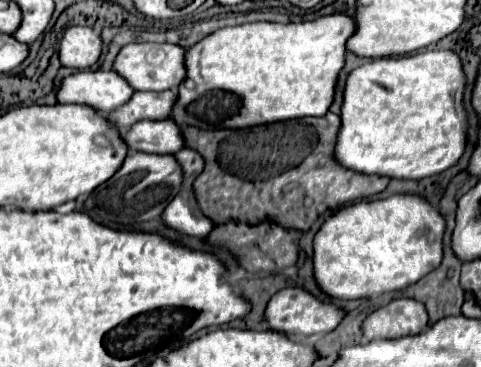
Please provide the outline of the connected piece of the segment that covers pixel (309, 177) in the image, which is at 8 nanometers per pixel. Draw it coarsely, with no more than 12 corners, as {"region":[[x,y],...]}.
{"region":[[340,116],[184,128],[214,224],[308,230],[390,178],[338,166]]}

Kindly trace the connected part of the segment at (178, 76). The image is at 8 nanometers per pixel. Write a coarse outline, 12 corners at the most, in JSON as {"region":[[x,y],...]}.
{"region":[[136,42],[114,70],[134,90],[172,90],[186,80],[186,48]]}

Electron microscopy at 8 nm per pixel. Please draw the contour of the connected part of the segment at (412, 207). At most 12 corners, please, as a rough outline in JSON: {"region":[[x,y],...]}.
{"region":[[422,194],[356,202],[314,238],[334,298],[402,290],[442,262]]}

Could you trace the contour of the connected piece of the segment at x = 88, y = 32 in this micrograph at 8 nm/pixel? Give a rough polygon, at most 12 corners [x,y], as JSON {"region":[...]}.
{"region":[[72,26],[60,40],[60,62],[86,70],[102,54],[92,28]]}

